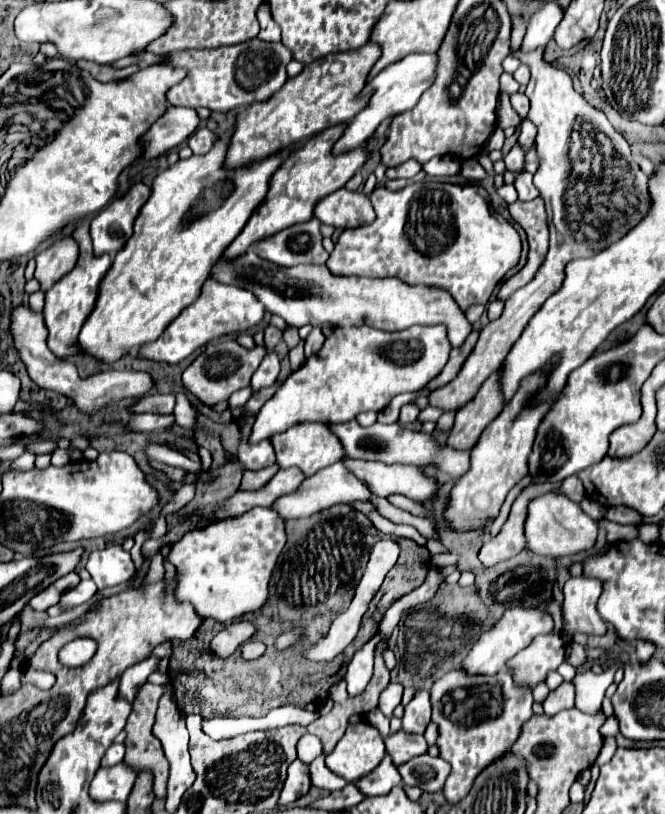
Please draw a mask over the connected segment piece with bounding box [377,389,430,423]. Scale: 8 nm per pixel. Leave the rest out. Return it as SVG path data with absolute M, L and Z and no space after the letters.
M422 389L417 391L417 393L403 393L403 395L395 397L395 399L391 401L391 405L387 405L387 409L383 409L383 411L377 415L377 421L379 421L379 423L395 423L395 421L399 419L399 411L401 411L403 405L413 403L413 401L415 401L417 397L421 397L421 395L427 397L429 394L429 390Z

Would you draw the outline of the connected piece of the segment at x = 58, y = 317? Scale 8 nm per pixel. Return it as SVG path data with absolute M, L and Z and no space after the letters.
M81 221L75 229L73 229L73 239L79 243L79 259L75 263L75 267L61 277L53 287L47 289L45 293L45 307L43 307L43 317L45 317L45 327L49 329L49 337L47 337L47 345L49 349L57 355L57 357L71 357L81 353L79 345L77 345L77 337L79 331L83 327L83 323L87 321L89 313L95 307L97 295L99 295L99 283L105 277L105 273L111 267L111 257L103 255L103 257L95 257L93 249L91 249L91 237L89 237L89 225L87 221Z

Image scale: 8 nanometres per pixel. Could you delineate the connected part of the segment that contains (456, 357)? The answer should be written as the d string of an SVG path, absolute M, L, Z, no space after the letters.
M471 331L471 335L467 337L467 341L465 341L461 347L457 347L457 349L451 351L449 363L445 365L441 377L437 377L435 381L431 381L431 385L427 385L427 389L439 389L439 387L447 385L449 381L453 381L453 379L457 377L457 373L461 371L465 359L467 359L469 353L473 351L473 347L475 347L475 343L477 343L477 337L479 337L479 331Z

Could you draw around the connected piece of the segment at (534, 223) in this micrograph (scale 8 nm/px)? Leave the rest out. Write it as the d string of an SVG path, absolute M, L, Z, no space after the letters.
M537 197L533 201L525 201L525 203L515 201L509 205L509 213L513 217L513 221L519 223L527 233L529 259L527 259L527 265L521 269L521 273L513 275L511 279L507 279L501 285L501 291L499 291L501 299L509 299L517 289L527 285L535 277L535 273L541 267L541 263L545 261L545 255L549 249L547 213L545 213L541 197Z

